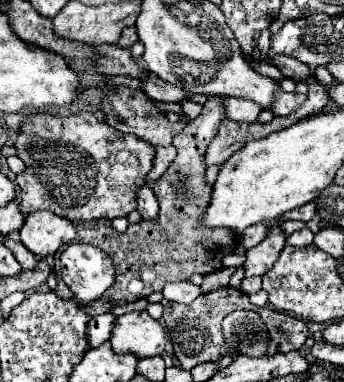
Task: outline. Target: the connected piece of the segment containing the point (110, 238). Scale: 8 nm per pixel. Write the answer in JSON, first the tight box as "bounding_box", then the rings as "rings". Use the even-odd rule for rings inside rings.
{"bounding_box":[77,95,237,315],"rings":[[[209,95],[207,101],[203,103],[203,111],[199,117],[191,119],[185,127],[185,131],[181,131],[175,139],[173,139],[173,145],[177,147],[177,157],[175,161],[171,163],[171,167],[165,171],[165,175],[157,181],[157,183],[151,183],[153,191],[155,191],[155,197],[159,199],[159,205],[161,205],[161,211],[159,211],[159,219],[157,221],[139,221],[135,225],[129,225],[129,229],[125,233],[117,233],[113,227],[111,227],[111,221],[105,221],[105,219],[97,219],[97,221],[79,221],[77,223],[77,241],[79,243],[89,243],[93,247],[99,247],[101,251],[105,251],[111,259],[113,259],[113,265],[115,265],[115,285],[101,297],[97,299],[89,313],[91,315],[101,315],[101,313],[109,313],[113,311],[117,305],[121,303],[127,303],[127,301],[137,301],[139,297],[149,297],[151,293],[155,291],[161,291],[165,287],[167,281],[187,281],[193,273],[201,273],[201,275],[207,275],[211,271],[217,271],[221,269],[221,259],[229,253],[235,251],[237,247],[237,239],[231,231],[227,229],[207,229],[207,227],[201,227],[199,225],[199,217],[203,213],[203,209],[207,207],[209,203],[209,193],[211,193],[211,185],[205,183],[205,165],[203,165],[203,155],[205,155],[205,149],[207,145],[211,143],[211,139],[215,137],[217,133],[217,127],[219,123],[225,119],[225,101],[227,97],[225,95]],[[133,279],[141,279],[143,281],[143,289],[133,293],[129,291],[129,283]]]}

